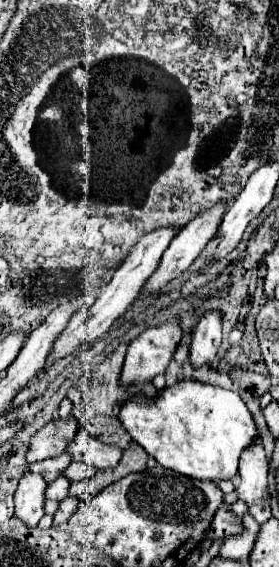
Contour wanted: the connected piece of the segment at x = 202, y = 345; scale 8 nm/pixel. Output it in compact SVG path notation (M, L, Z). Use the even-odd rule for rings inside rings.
M216 309L206 311L192 331L192 345L190 345L192 367L198 369L206 363L212 363L218 355L220 341L222 341L222 313Z

